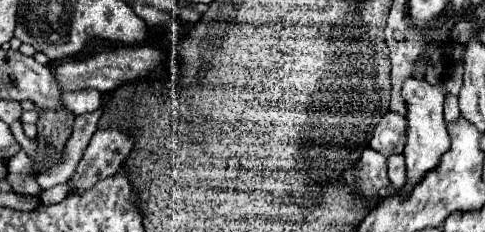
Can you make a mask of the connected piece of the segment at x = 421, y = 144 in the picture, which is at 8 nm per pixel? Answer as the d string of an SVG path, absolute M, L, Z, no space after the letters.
M460 62L454 65L450 75L442 85L430 85L424 79L406 79L402 85L402 97L406 101L406 167L408 167L408 183L402 191L410 189L410 185L416 185L422 179L422 173L428 173L428 169L434 169L438 163L438 157L450 147L446 121L442 115L442 103L444 95L448 93L458 96L463 85L464 68Z

